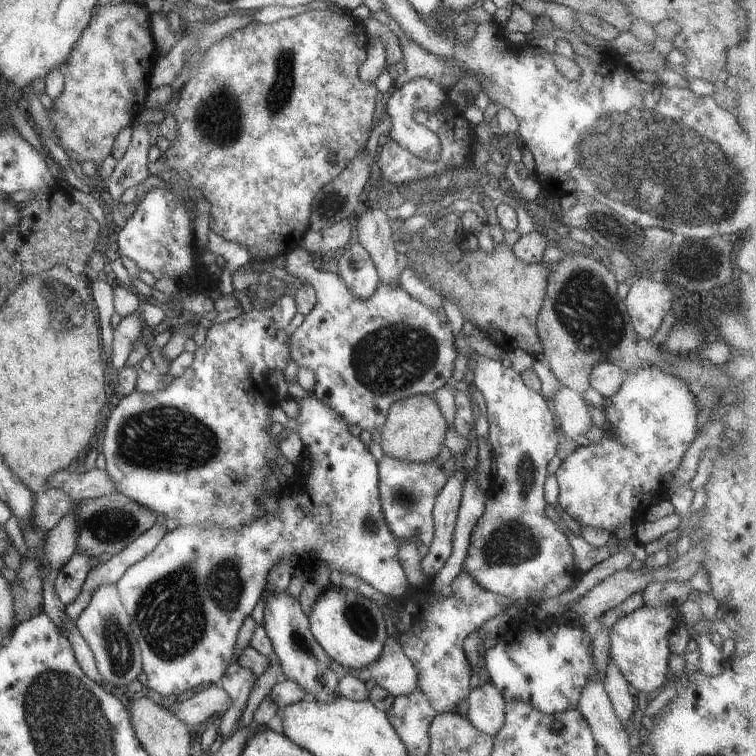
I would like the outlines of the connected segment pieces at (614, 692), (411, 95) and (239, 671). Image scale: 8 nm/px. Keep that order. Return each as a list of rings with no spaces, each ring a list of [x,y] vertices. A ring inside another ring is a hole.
[[[609,656],[601,681],[616,717],[625,724],[635,708],[635,698],[629,694],[628,682]]]
[[[414,77],[403,83],[387,98],[385,102],[385,114],[389,116],[391,129],[388,131],[388,139],[395,141],[401,148],[408,150],[413,156],[424,161],[435,161],[440,153],[438,136],[434,135],[427,127],[416,123],[413,112],[417,109],[431,110],[440,107],[447,98],[447,89],[442,89],[436,82],[426,77]]]
[[[234,660],[229,663],[217,680],[227,695],[230,703],[227,710],[221,715],[219,732],[221,738],[230,737],[237,729],[236,722],[245,707],[247,695],[251,690],[256,676],[248,669],[239,666]]]

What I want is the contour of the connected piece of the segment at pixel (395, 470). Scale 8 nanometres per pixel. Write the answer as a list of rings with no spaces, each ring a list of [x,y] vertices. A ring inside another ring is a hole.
[[[382,455],[377,463],[378,497],[384,519],[397,540],[414,541],[429,546],[434,533],[432,508],[437,493],[447,482],[448,475],[436,458],[429,462],[414,463]]]

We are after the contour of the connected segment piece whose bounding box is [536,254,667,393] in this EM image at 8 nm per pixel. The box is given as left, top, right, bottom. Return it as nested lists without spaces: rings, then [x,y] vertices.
[[[567,254],[557,261],[549,273],[543,302],[536,318],[536,333],[542,346],[541,358],[547,360],[553,376],[563,387],[582,393],[590,386],[590,370],[594,364],[609,361],[619,367],[623,374],[637,367],[653,364],[660,366],[666,356],[649,340],[641,339],[630,324],[629,315],[622,299],[615,294],[615,280],[607,269],[589,257]]]

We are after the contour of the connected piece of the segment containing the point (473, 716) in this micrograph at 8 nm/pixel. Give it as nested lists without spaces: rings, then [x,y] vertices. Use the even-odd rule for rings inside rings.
[[[491,682],[481,683],[470,689],[465,703],[467,704],[465,717],[479,732],[490,737],[499,732],[504,721],[506,700]]]

